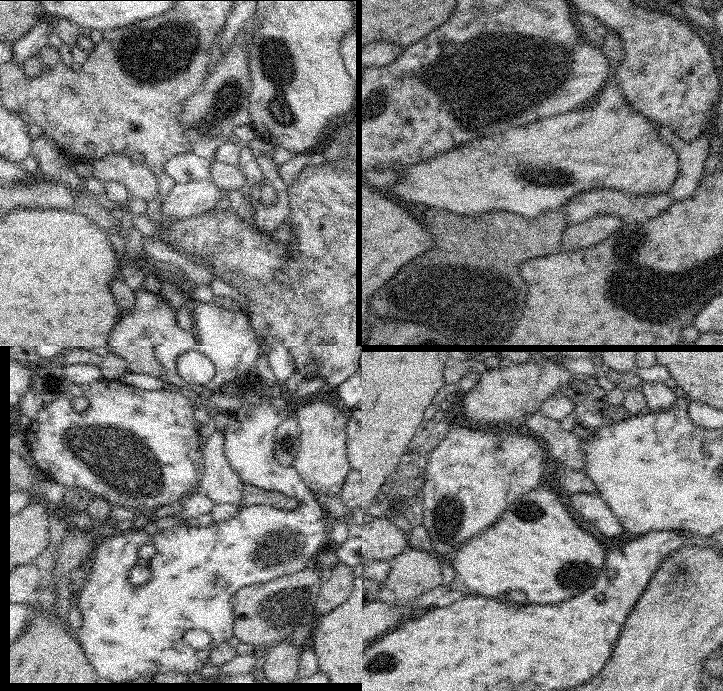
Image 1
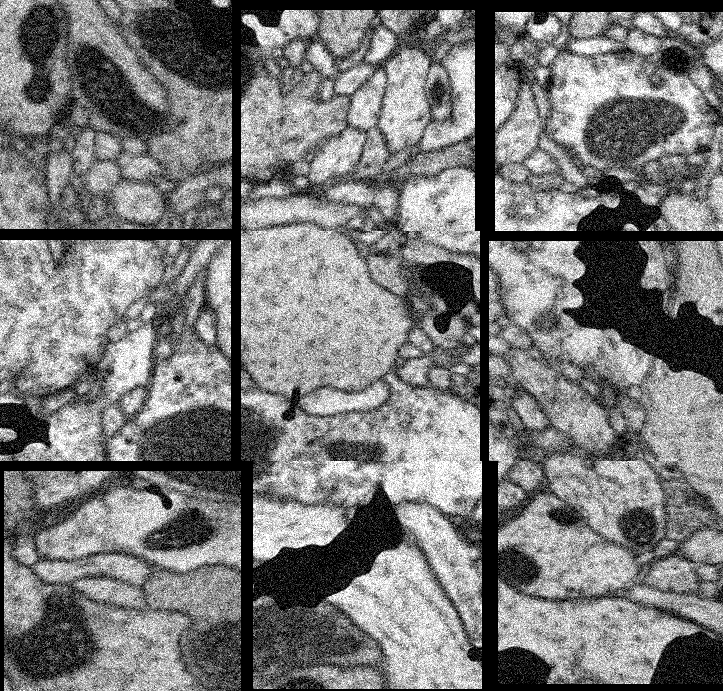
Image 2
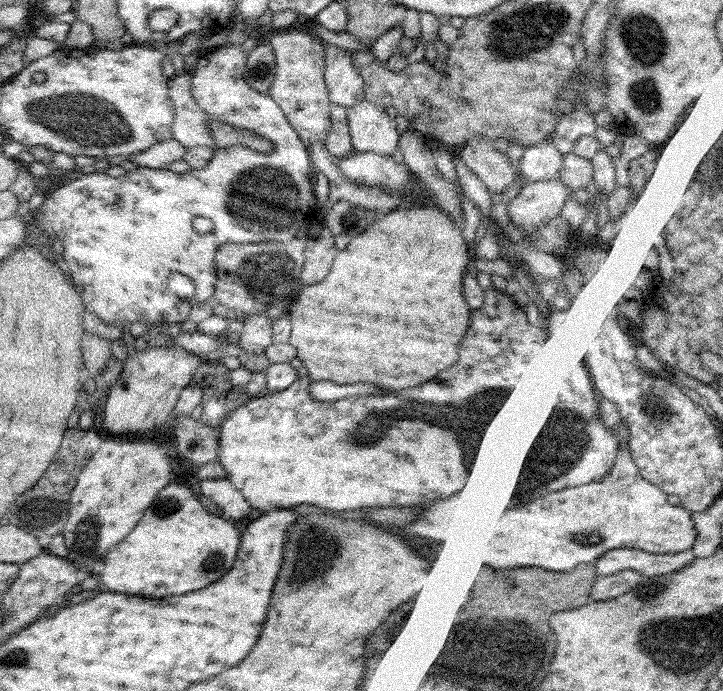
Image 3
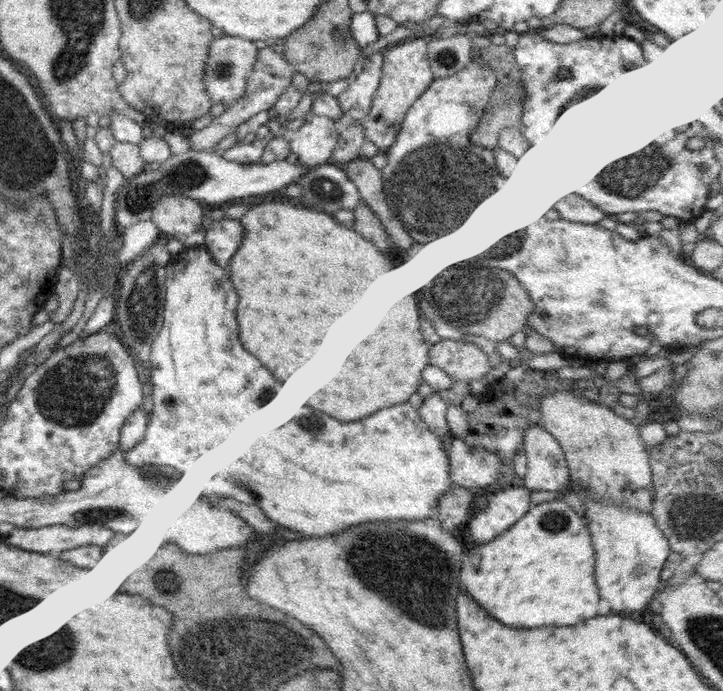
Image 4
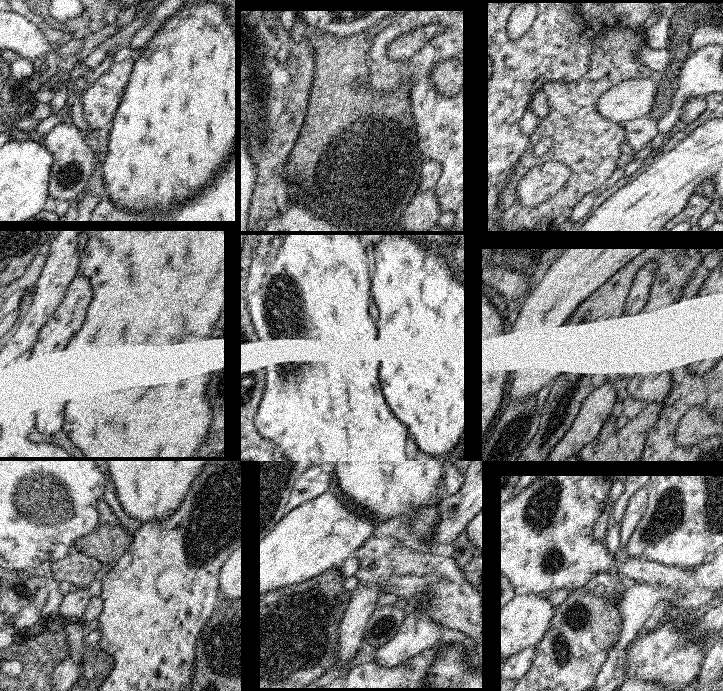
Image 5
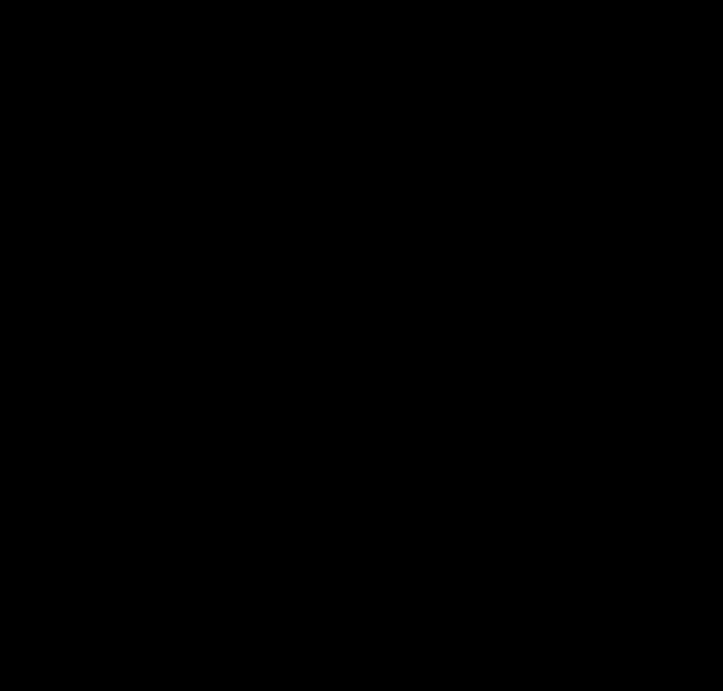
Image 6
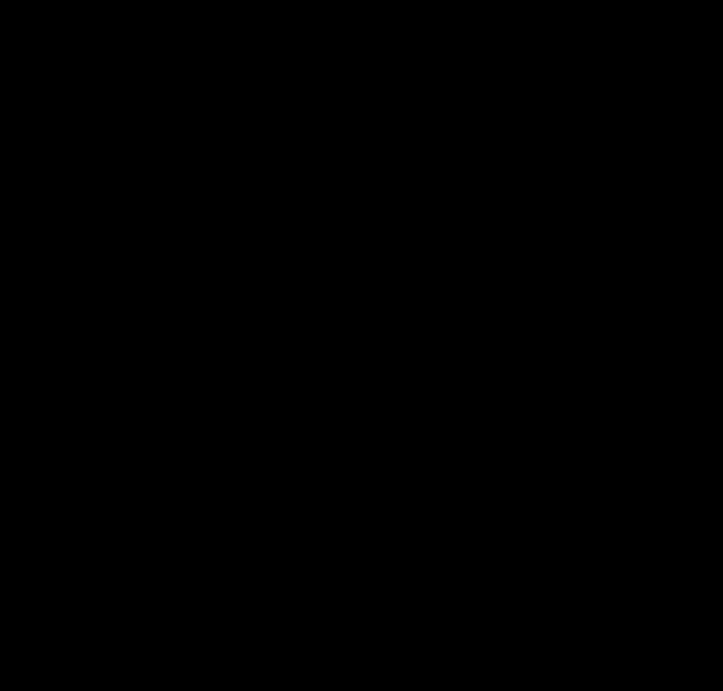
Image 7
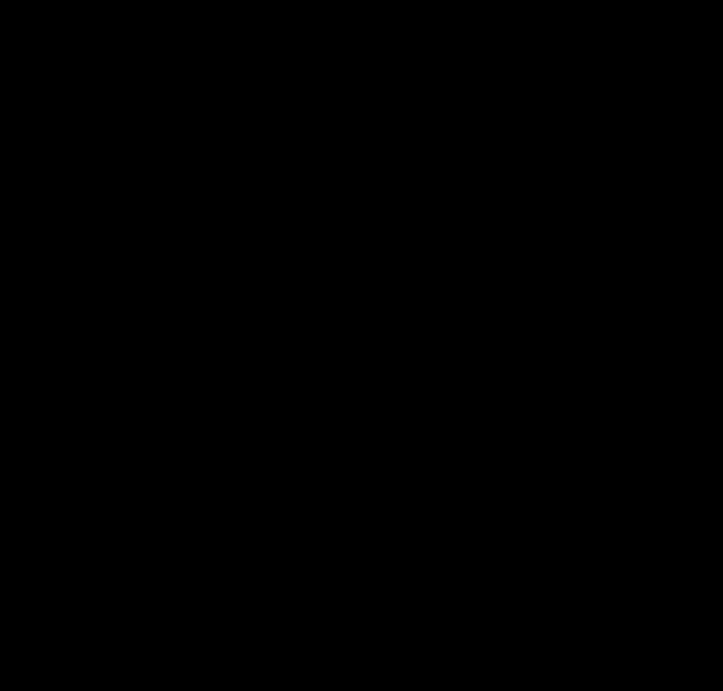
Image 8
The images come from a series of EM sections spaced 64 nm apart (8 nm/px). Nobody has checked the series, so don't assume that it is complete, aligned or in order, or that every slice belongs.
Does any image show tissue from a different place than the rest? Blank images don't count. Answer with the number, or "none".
5

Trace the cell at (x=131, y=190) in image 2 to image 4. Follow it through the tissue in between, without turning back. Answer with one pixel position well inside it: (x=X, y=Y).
(x=177, y=216)

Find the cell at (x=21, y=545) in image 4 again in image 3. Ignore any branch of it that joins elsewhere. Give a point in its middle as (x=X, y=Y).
(x=614, y=561)

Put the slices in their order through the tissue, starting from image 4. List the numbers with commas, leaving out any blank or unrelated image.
4, 3, 1, 2

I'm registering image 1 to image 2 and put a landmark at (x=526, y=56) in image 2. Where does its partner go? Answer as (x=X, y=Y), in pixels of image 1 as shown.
(x=214, y=402)

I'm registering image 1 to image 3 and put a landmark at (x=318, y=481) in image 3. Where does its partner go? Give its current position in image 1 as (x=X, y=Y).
(x=695, y=508)

